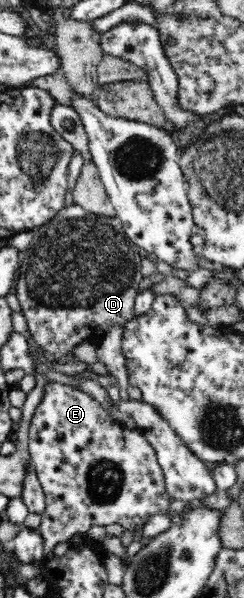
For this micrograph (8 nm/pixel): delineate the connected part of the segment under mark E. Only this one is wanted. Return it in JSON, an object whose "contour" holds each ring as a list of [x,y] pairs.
{"contour":[[[48,381],[44,387],[42,399],[35,409],[35,412],[31,415],[29,425],[28,451],[30,452],[31,465],[37,473],[37,478],[44,490],[46,500],[46,511],[41,515],[41,523],[39,526],[44,542],[43,552],[45,555],[41,564],[45,559],[50,559],[50,557],[54,555],[54,547],[56,547],[58,543],[67,543],[74,534],[86,534],[94,525],[102,525],[102,527],[105,527],[106,525],[117,523],[126,529],[126,531],[131,531],[133,535],[140,535],[144,541],[152,539],[171,526],[172,511],[170,511],[170,503],[172,503],[174,499],[166,492],[164,472],[162,472],[162,467],[158,465],[156,450],[152,448],[150,442],[146,440],[146,437],[139,430],[130,429],[130,427],[120,427],[116,424],[114,419],[108,415],[98,400],[94,399],[90,394],[80,391],[77,387],[71,385]]]}

